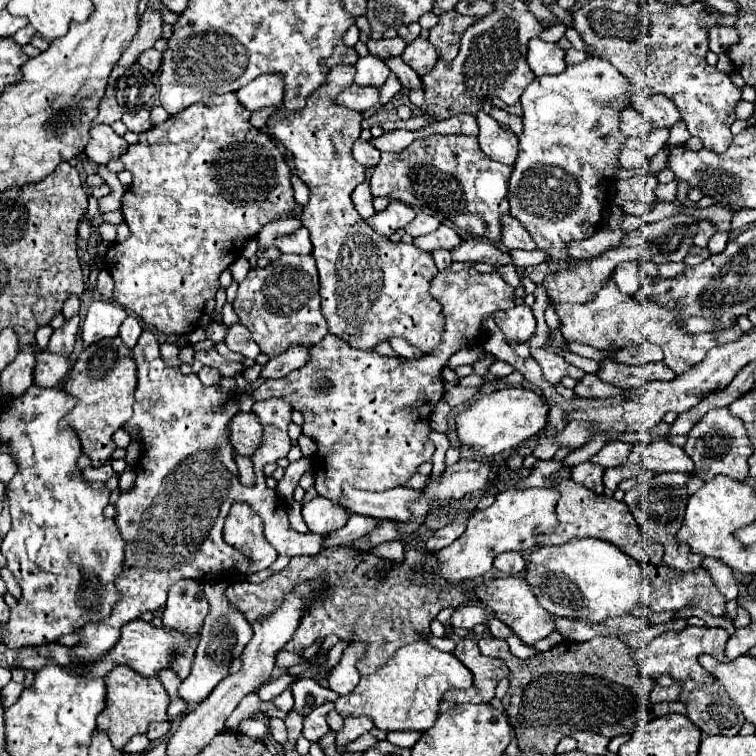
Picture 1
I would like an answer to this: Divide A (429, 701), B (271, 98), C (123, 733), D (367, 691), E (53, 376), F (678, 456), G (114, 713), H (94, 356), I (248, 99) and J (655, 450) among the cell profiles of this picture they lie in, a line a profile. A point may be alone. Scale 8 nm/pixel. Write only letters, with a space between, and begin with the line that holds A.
A D
B I
C G
E
F J
H

